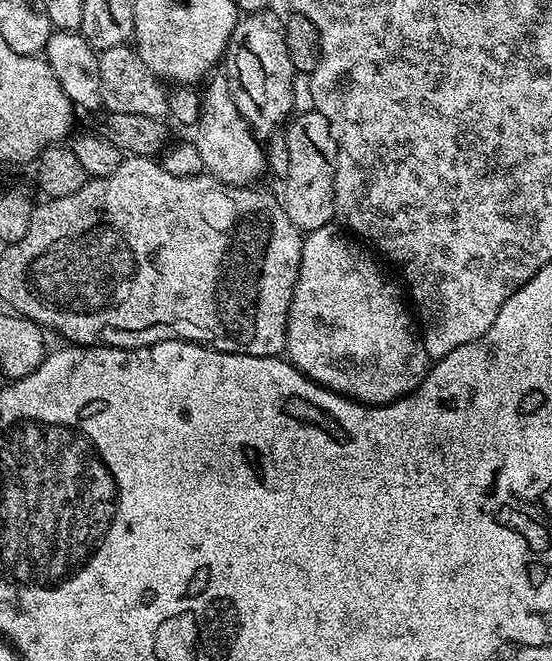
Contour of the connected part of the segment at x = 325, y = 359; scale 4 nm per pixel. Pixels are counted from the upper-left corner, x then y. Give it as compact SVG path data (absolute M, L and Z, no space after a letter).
M332 224L307 233L303 241L298 278L288 307L284 343L290 363L323 388L338 392L350 400L358 400L362 404L389 404L416 391L426 378L430 357L420 339L405 297L402 292L400 297L395 282L376 265L377 257L363 243L357 242Z

